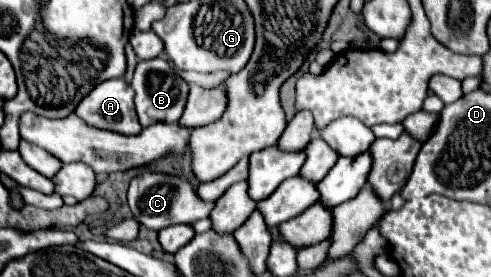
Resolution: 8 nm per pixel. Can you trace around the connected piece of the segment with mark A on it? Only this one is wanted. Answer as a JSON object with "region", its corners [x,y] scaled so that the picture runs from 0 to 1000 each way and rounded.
{"region":[[[251,282],[214,289],[165,361],[153,412],[181,455],[202,469],[226,469],[255,491],[287,477],[287,448],[271,383],[271,318]]]}

